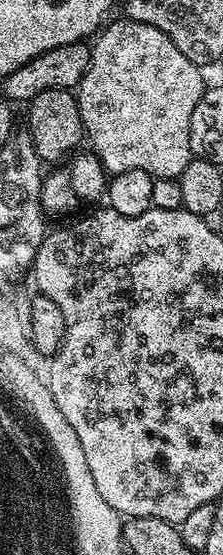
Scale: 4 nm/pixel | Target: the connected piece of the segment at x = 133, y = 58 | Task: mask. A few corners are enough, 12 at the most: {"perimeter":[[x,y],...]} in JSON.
{"perimeter":[[111,20],[76,90],[107,174],[179,177],[203,70]]}

